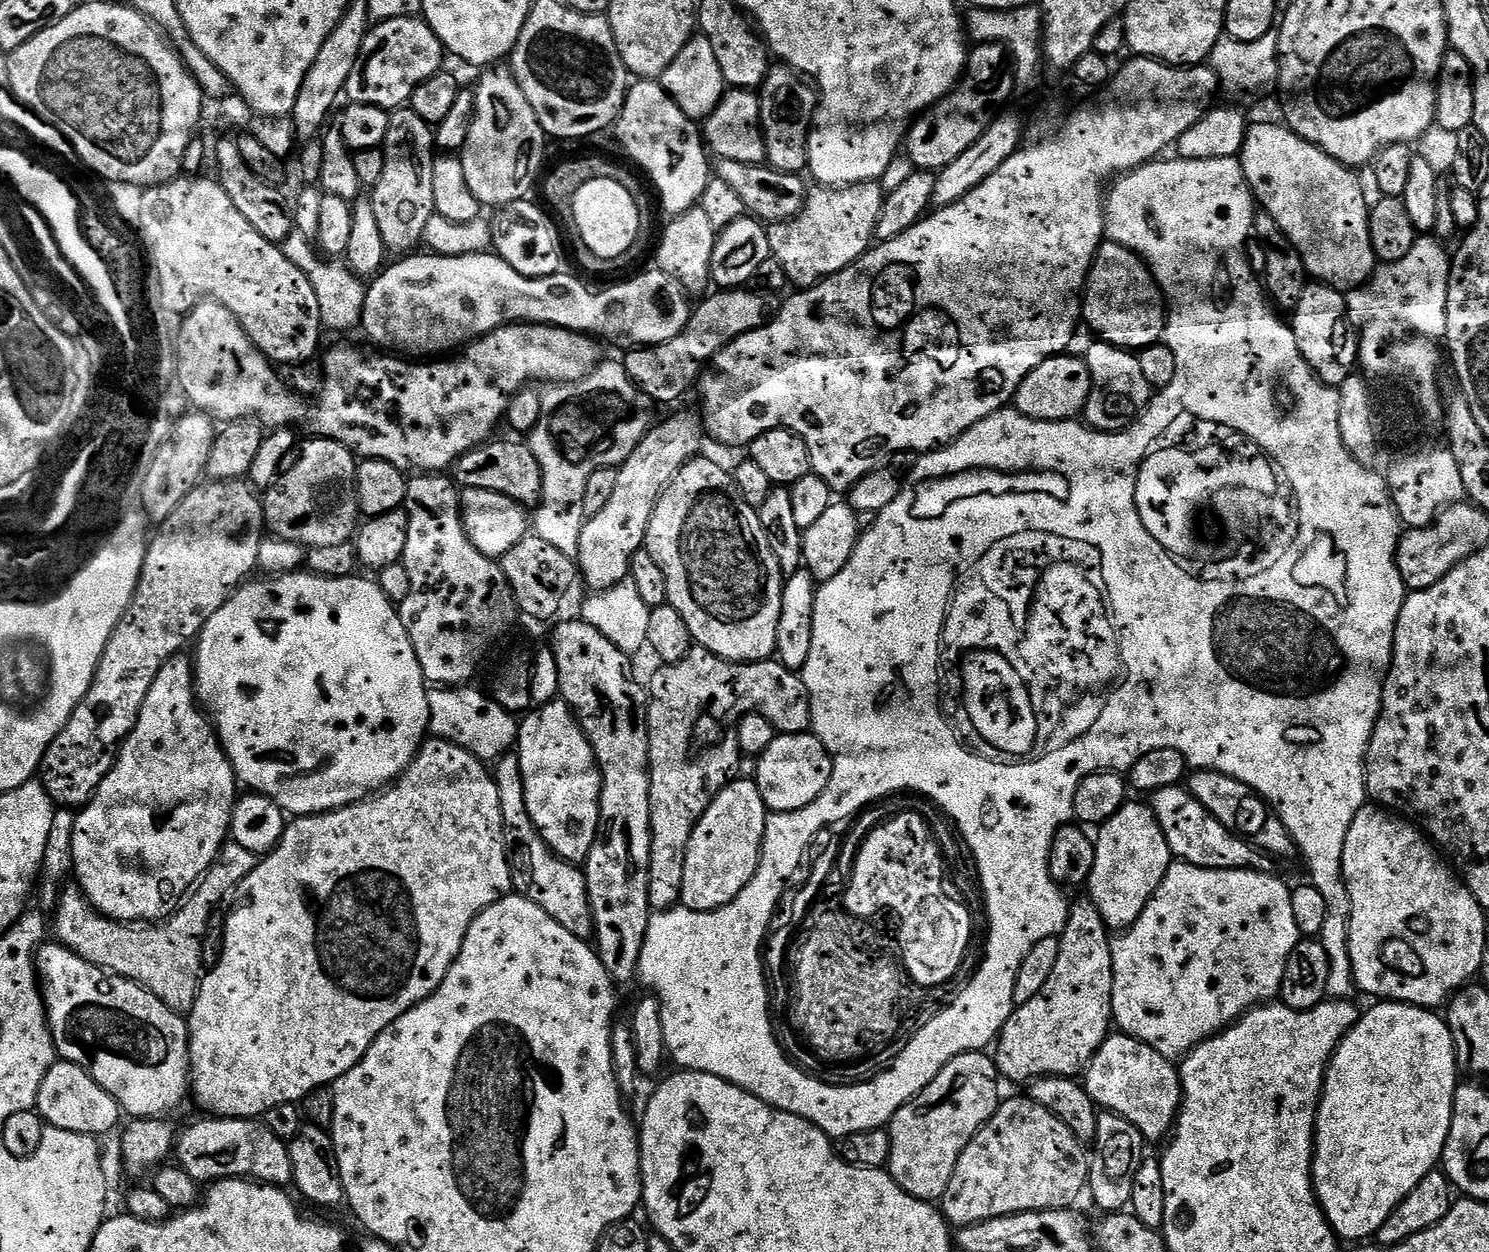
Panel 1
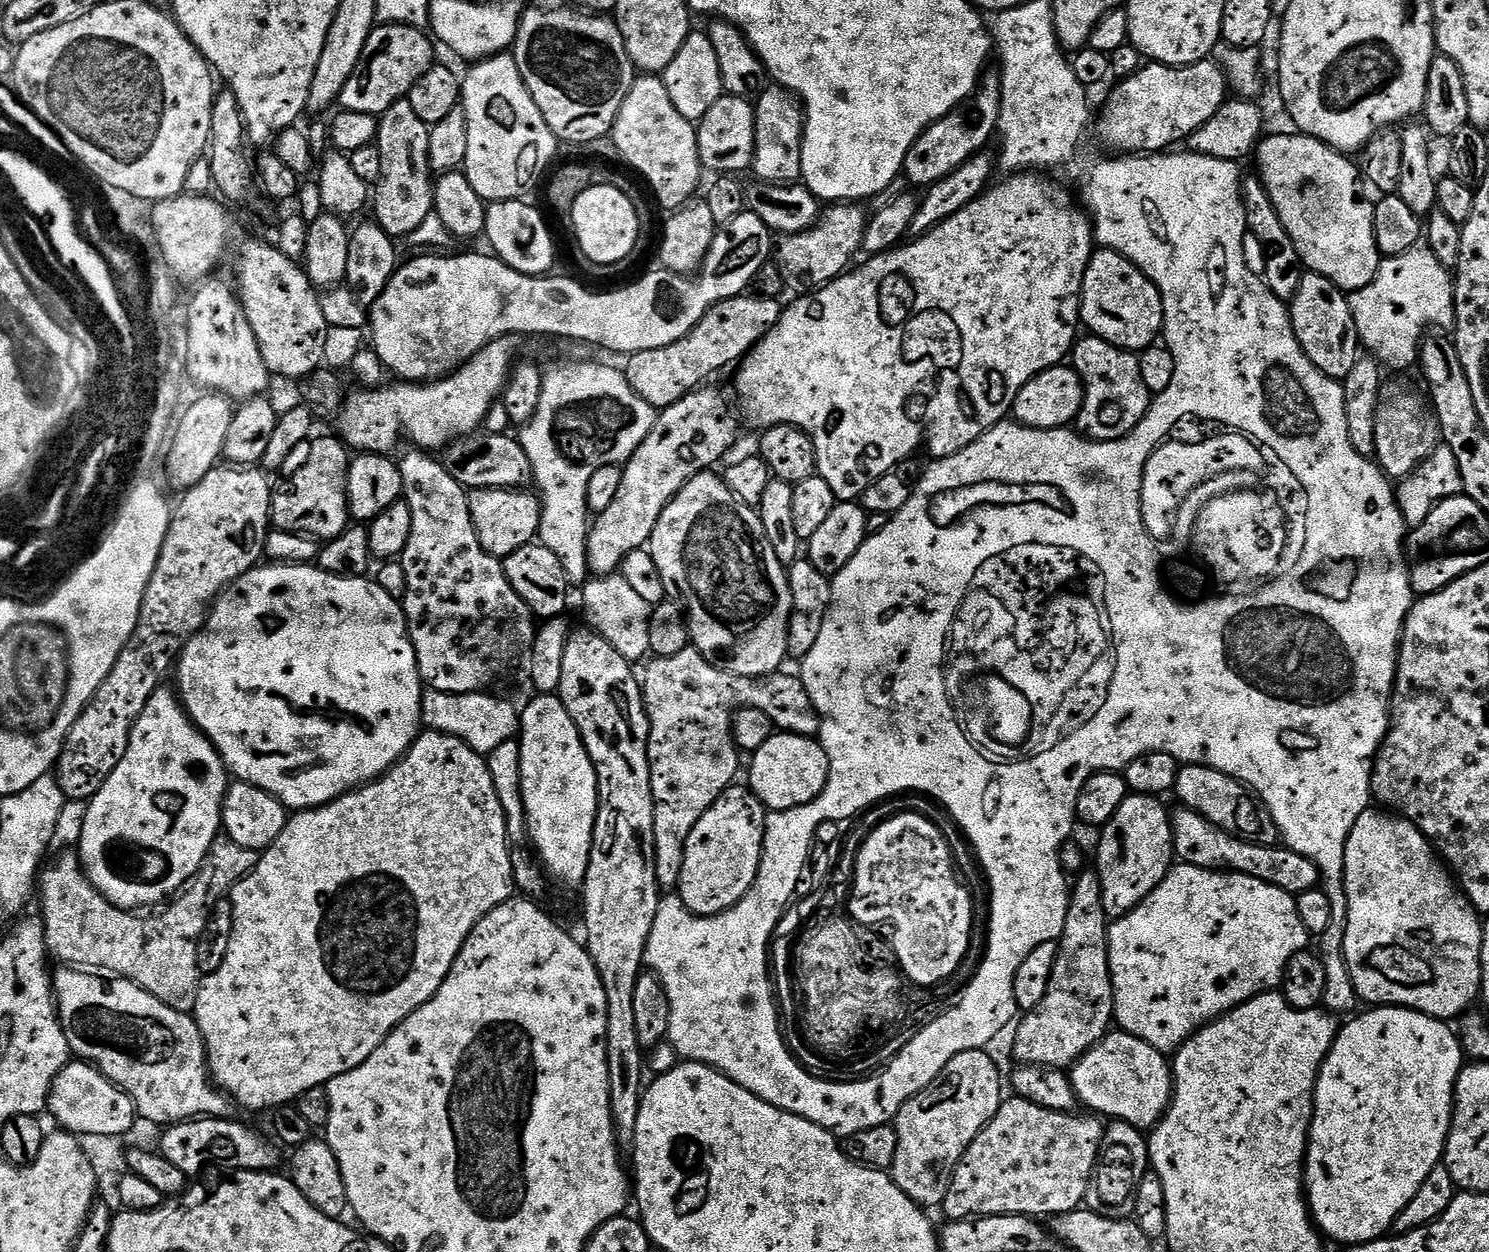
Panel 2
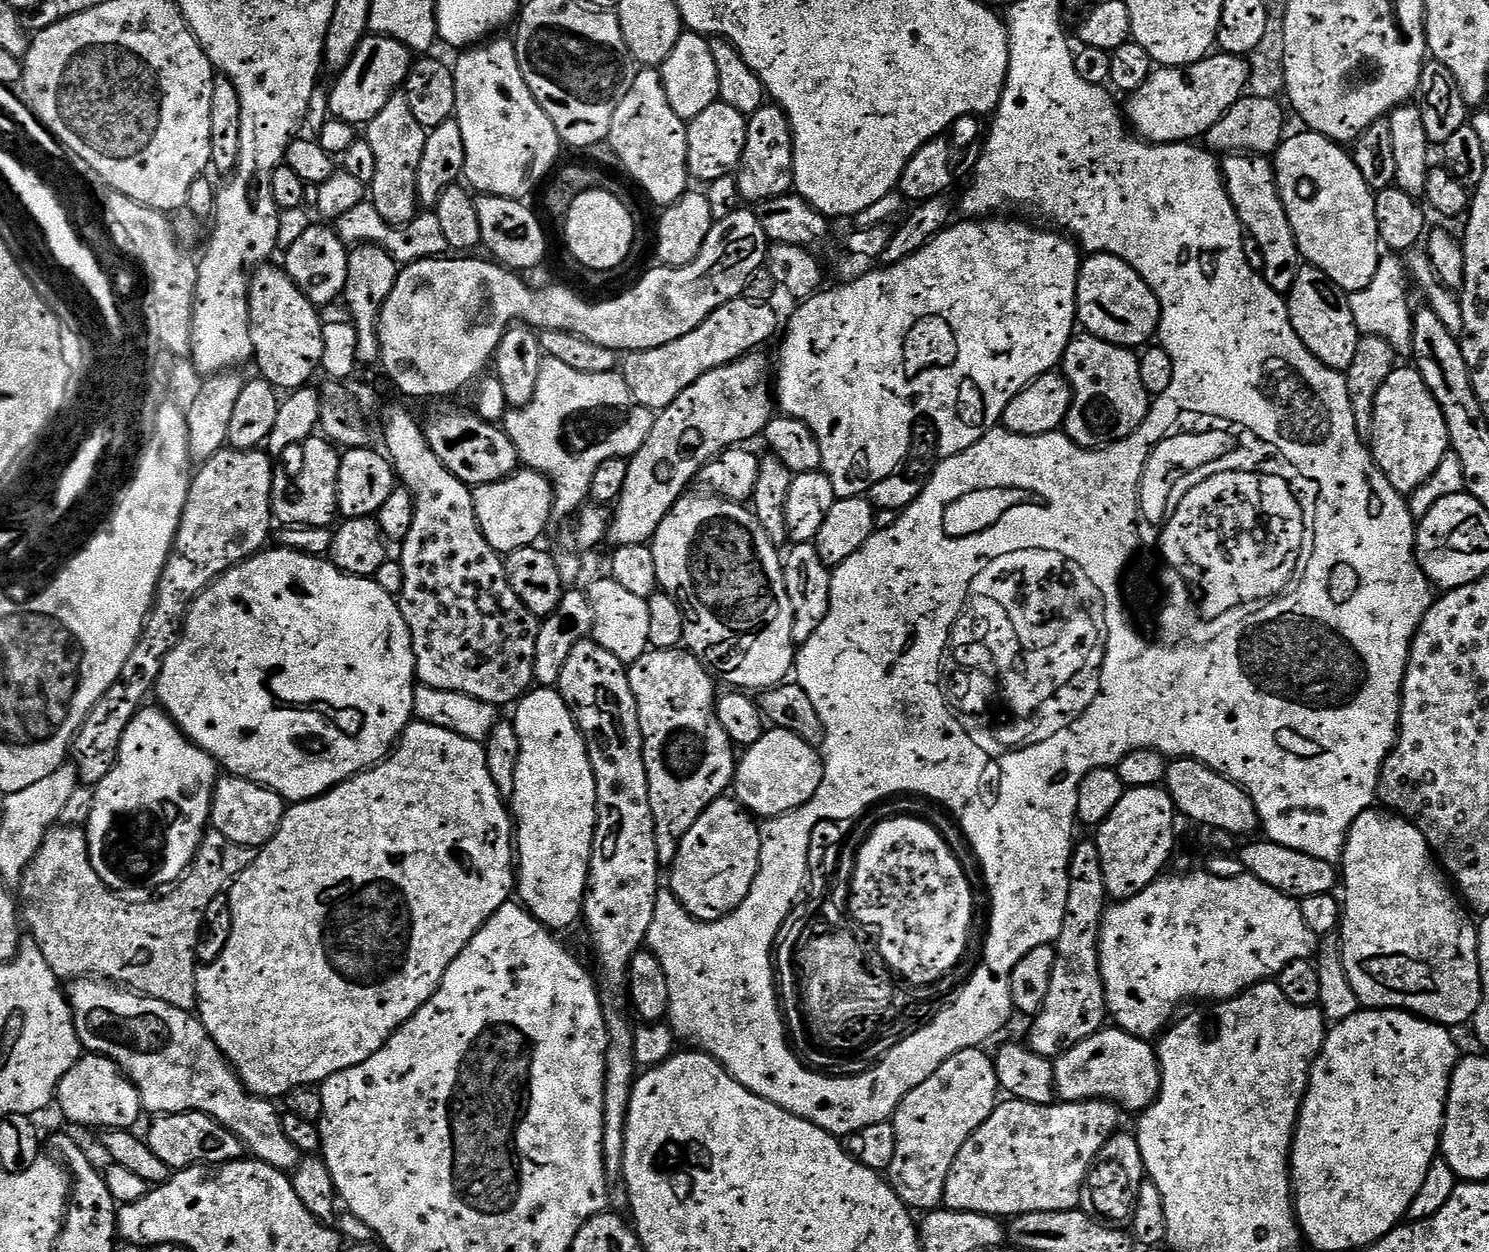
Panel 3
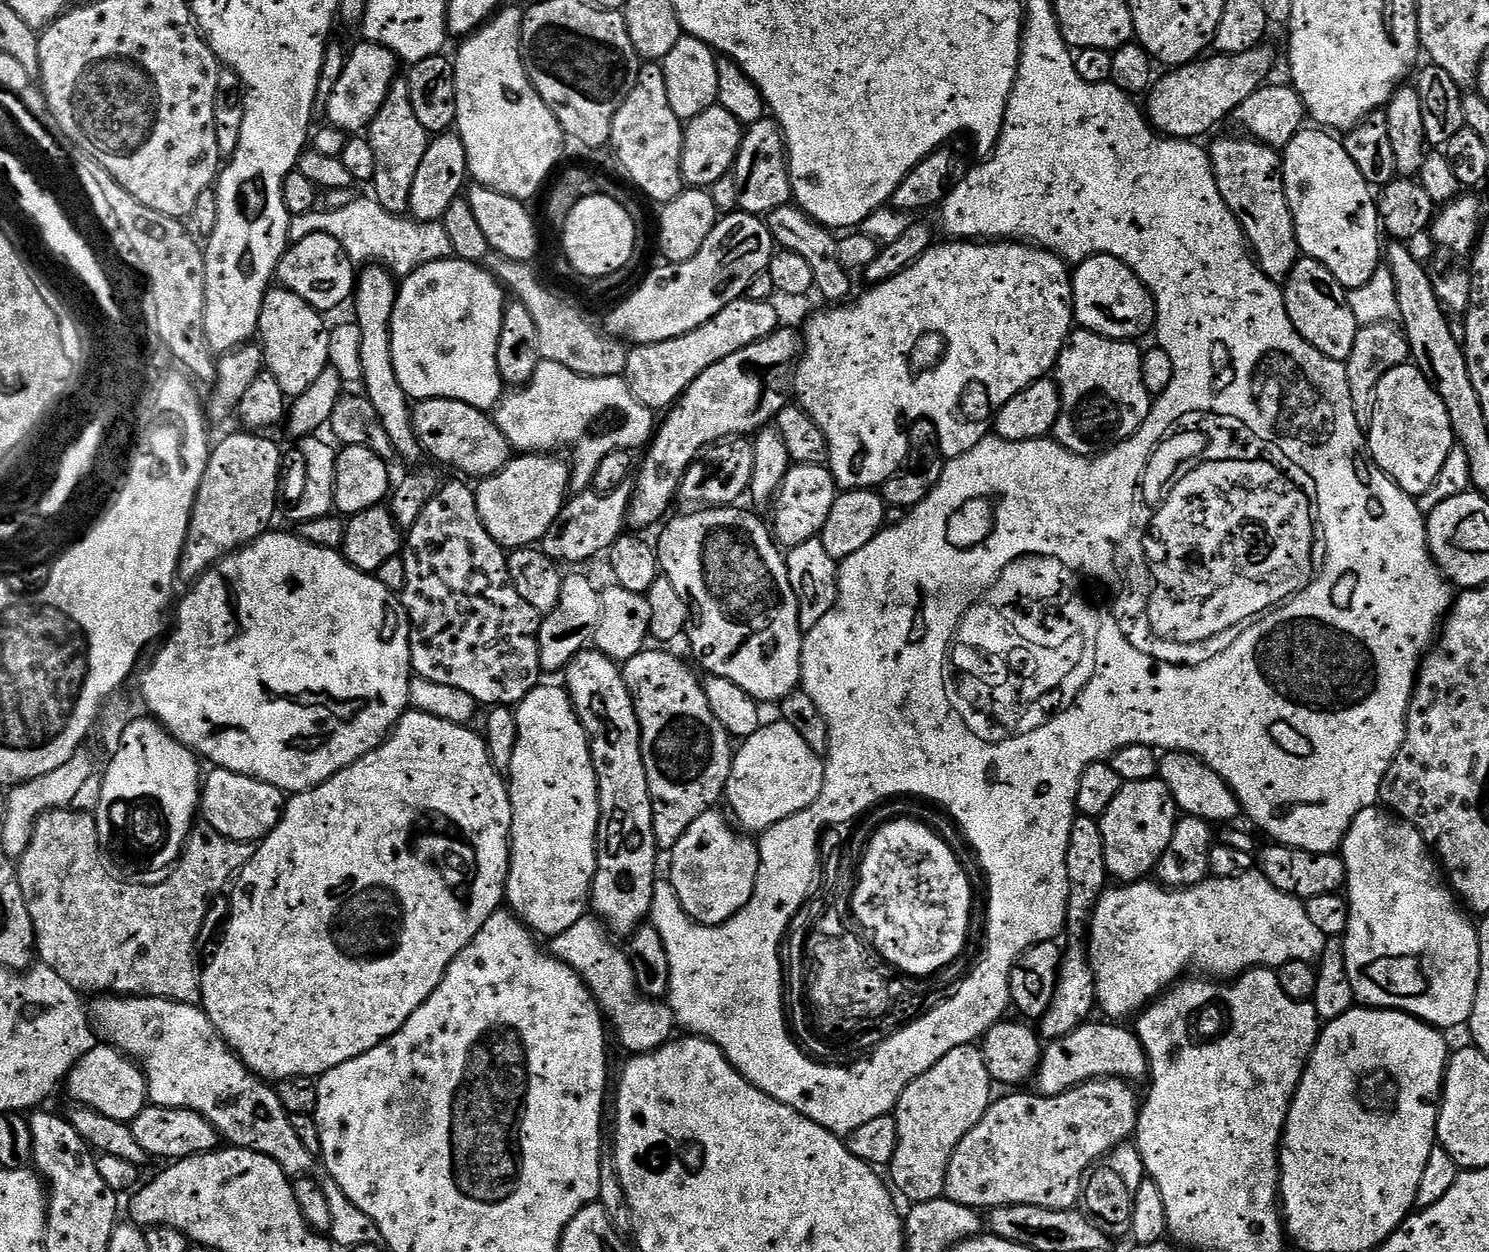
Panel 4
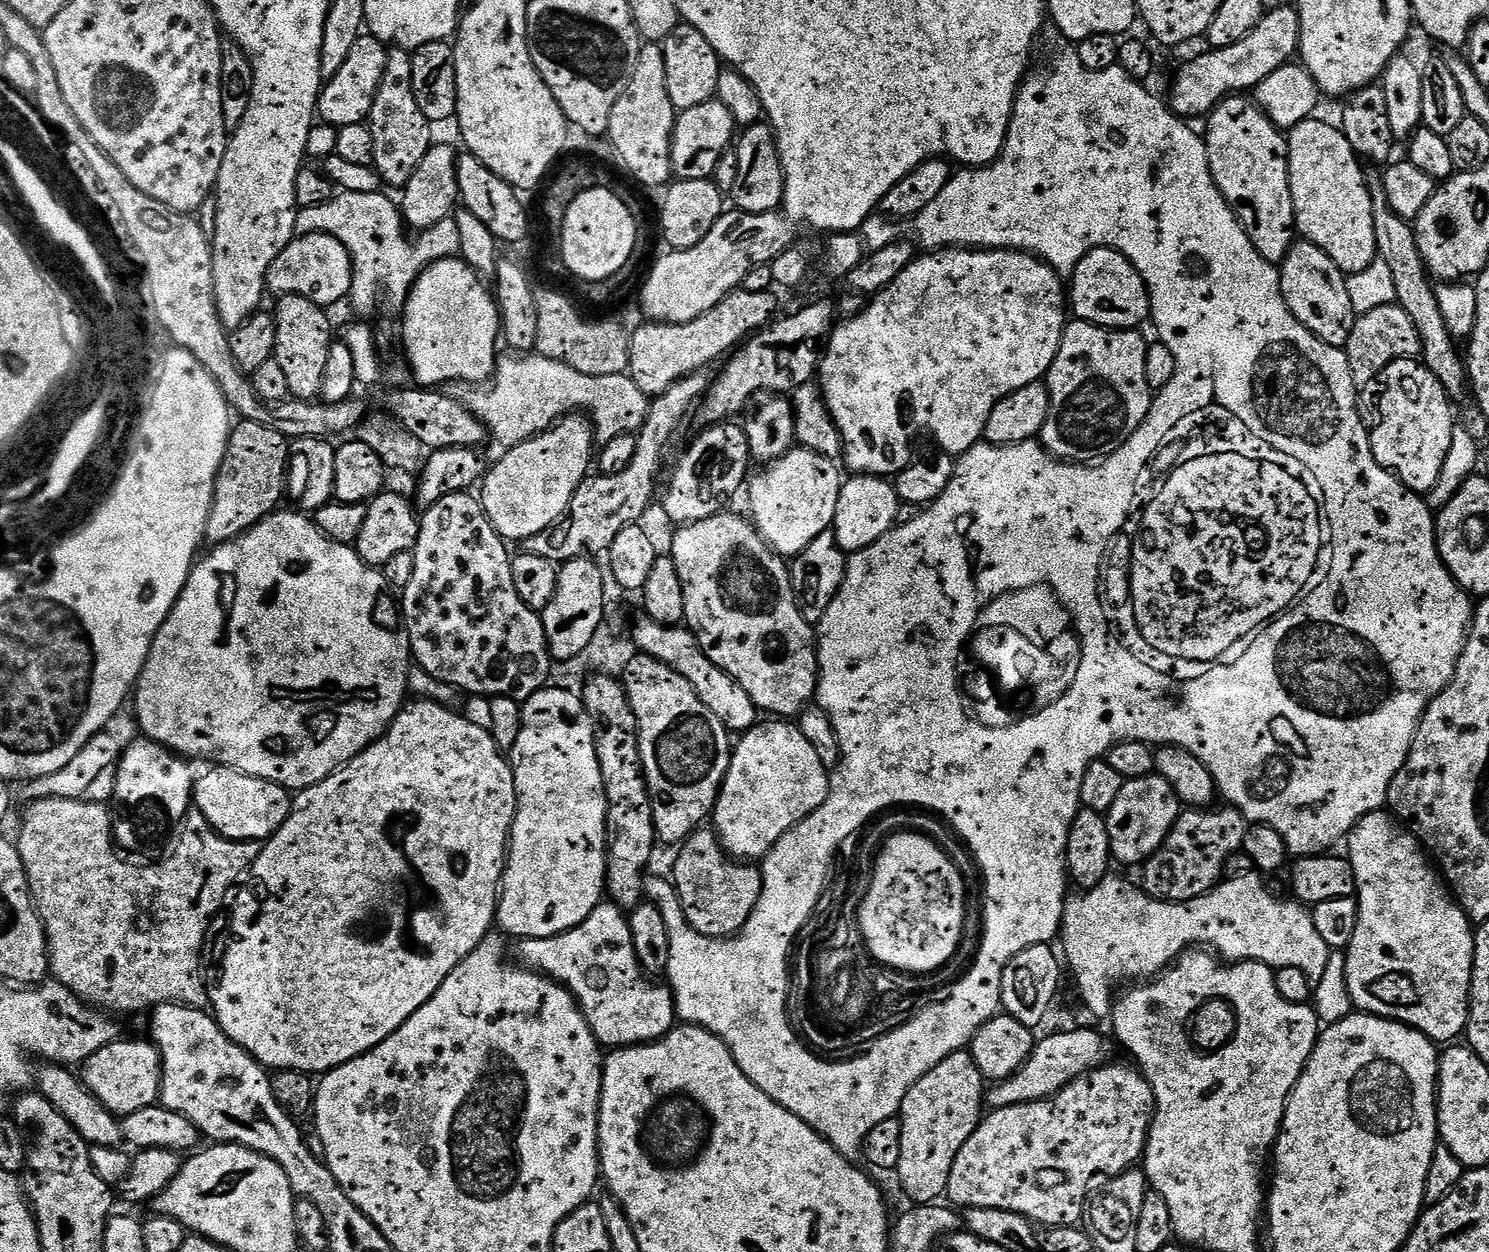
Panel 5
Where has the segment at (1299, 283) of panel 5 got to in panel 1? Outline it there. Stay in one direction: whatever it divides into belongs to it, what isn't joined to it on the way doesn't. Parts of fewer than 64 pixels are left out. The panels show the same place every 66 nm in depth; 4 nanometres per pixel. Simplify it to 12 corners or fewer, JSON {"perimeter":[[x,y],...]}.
{"perimeter":[[1310,282],[1290,327],[1321,382],[1339,389],[1360,354],[1345,293]]}

